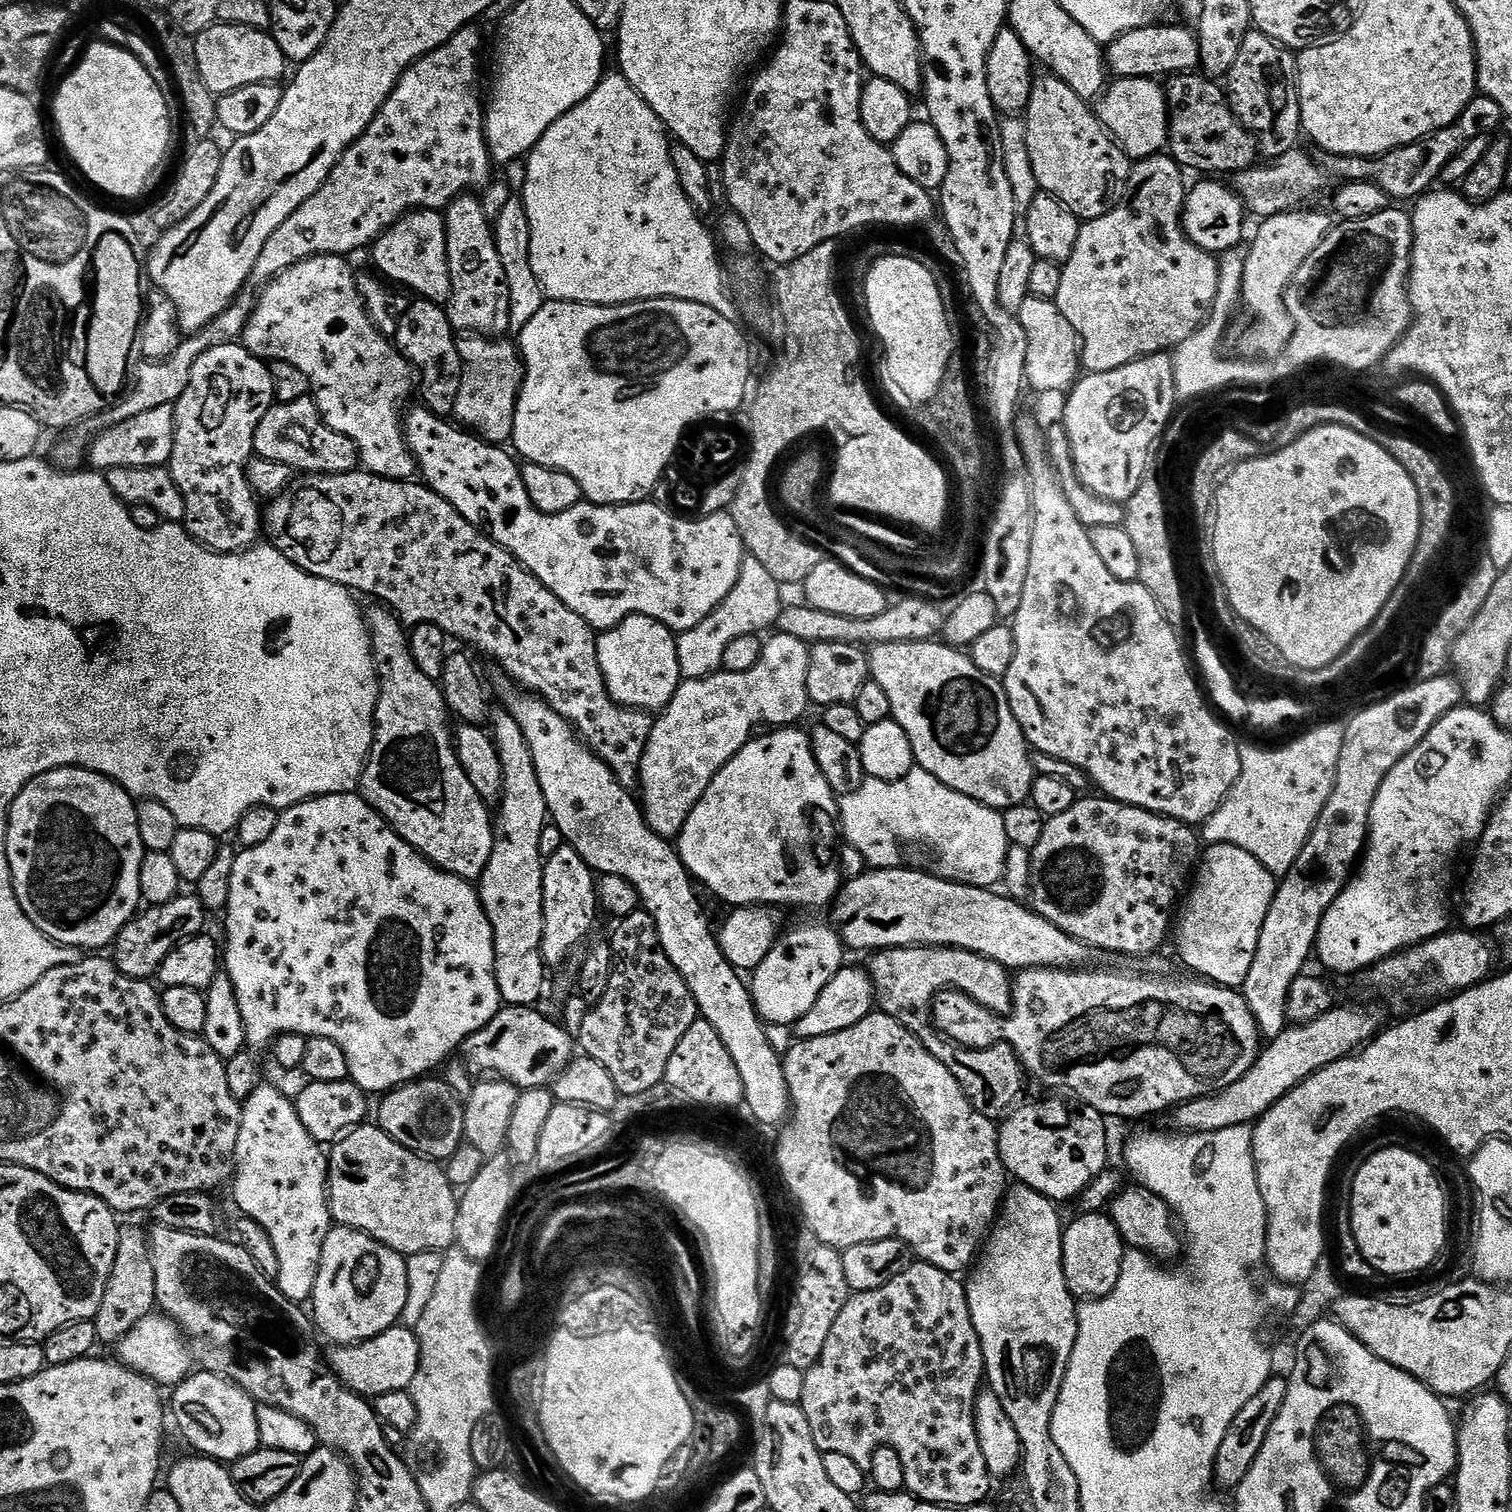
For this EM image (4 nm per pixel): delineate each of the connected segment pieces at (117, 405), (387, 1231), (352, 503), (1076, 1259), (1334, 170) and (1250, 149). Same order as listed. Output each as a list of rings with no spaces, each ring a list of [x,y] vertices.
[[[248,290],[241,292],[226,311],[218,314],[218,318],[214,318],[214,322],[210,322],[200,332],[181,339],[178,350],[174,350],[170,358],[157,361],[144,360],[137,368],[135,365],[130,376],[130,383],[122,398],[117,399],[108,411],[100,413],[99,423],[102,422],[101,425],[104,426],[121,424],[138,414],[146,414],[146,410],[158,410],[158,406],[167,404],[175,405],[176,400],[182,398],[190,382],[190,370],[194,370],[194,362],[198,362],[198,358],[202,358],[206,350],[223,344],[235,344],[243,337],[244,327],[248,325],[248,319],[252,317],[254,307],[254,296],[250,292]]]
[[[368,1122],[344,1133],[328,1152],[328,1208],[339,1227],[353,1228],[373,1236],[378,1242],[407,1258],[419,1252],[438,1252],[456,1244],[458,1192],[452,1189],[439,1163],[406,1150],[375,1123]]]
[[[357,470],[329,476],[323,474],[301,475],[281,496],[275,497],[269,504],[272,505],[269,508],[267,505],[262,516],[263,531],[272,547],[279,550],[287,560],[294,562],[294,566],[298,566],[302,571],[314,574],[318,578],[326,578],[330,582],[341,584],[343,588],[349,589],[361,597],[363,597],[362,595],[373,596],[371,598],[373,601],[391,608],[400,617],[400,623],[404,625],[405,629],[411,630],[420,624],[433,624],[438,626],[438,630],[444,632],[445,637],[452,639],[453,636],[454,639],[469,644],[469,646],[464,645],[469,649],[477,648],[482,655],[496,660],[497,666],[500,667],[497,669],[513,684],[545,700],[561,718],[567,720],[576,729],[576,735],[592,749],[599,760],[606,762],[606,766],[610,766],[610,770],[616,775],[622,787],[629,790],[637,787],[642,754],[646,750],[646,742],[650,738],[654,723],[653,717],[649,713],[641,712],[638,708],[621,708],[614,702],[614,698],[610,698],[602,674],[602,666],[598,666],[597,633],[594,629],[585,620],[578,618],[578,614],[574,614],[574,610],[570,610],[570,606],[563,604],[545,584],[538,582],[538,578],[526,571],[505,548],[499,548],[492,541],[491,536],[485,534],[481,529],[475,528],[466,518],[462,518],[462,514],[458,514],[458,510],[454,510],[454,506],[450,506],[450,502],[446,502],[423,483],[388,480],[384,476],[376,476],[367,470]]]
[[[1085,1212],[1077,1217],[1072,1225],[1064,1228],[1062,1266],[1066,1274],[1066,1286],[1077,1301],[1100,1300],[1110,1294],[1114,1286],[1118,1286],[1126,1245],[1118,1234],[1118,1226],[1114,1226],[1111,1215],[1104,1212]]]
[[[1477,94],[1472,97],[1466,110],[1462,110],[1460,117],[1454,122],[1450,122],[1450,126],[1433,132],[1432,135],[1426,136],[1418,142],[1396,148],[1384,156],[1325,155],[1324,160],[1322,160],[1322,167],[1325,172],[1333,177],[1340,177],[1338,179],[1341,181],[1363,180],[1386,190],[1386,194],[1393,201],[1404,202],[1400,200],[1409,200],[1412,202],[1423,196],[1439,181],[1442,170],[1454,158],[1454,154],[1458,154],[1470,142],[1474,142],[1474,138],[1479,136],[1491,137],[1495,128],[1504,123],[1504,111],[1498,106],[1498,102],[1494,102],[1494,98],[1489,96]]]
[[[1181,72],[1167,77],[1166,91],[1168,93],[1168,147],[1173,160],[1185,170],[1200,172],[1196,174],[1220,174],[1216,172],[1228,172],[1235,174],[1254,168],[1258,163],[1258,145],[1256,137],[1246,131],[1242,122],[1234,114],[1234,110],[1228,101],[1227,91],[1220,88],[1215,79],[1196,72]]]

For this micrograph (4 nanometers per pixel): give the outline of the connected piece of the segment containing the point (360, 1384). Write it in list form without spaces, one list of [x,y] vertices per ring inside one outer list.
[[[397,1326],[388,1328],[374,1338],[360,1344],[345,1344],[331,1349],[330,1371],[348,1389],[365,1398],[379,1398],[403,1393],[411,1389],[414,1374],[420,1365],[420,1343],[411,1328]]]

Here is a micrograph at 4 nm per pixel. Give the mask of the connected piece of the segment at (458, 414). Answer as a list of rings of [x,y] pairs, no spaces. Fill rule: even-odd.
[[[475,334],[465,335],[456,341],[458,354],[462,358],[462,386],[458,386],[452,416],[484,443],[497,446],[507,445],[511,441],[516,400],[520,396],[526,371],[519,347],[510,341],[508,338]]]

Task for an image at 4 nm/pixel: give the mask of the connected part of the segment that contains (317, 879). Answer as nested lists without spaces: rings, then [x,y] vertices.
[[[356,792],[315,796],[312,800],[304,800],[300,804],[293,806],[293,808],[285,808],[280,812],[278,826],[274,830],[274,834],[270,834],[268,841],[262,842],[262,846],[254,846],[253,848],[245,848],[237,851],[234,870],[230,874],[230,898],[228,899],[228,907],[223,919],[224,918],[224,928],[228,931],[228,945],[225,943],[222,948],[222,968],[234,986],[234,994],[238,998],[238,1010],[242,1010],[244,1039],[247,1047],[252,1050],[255,1050],[254,1048],[267,1049],[272,1041],[286,1034],[330,1038],[330,1042],[338,1042],[338,1046],[342,1046],[342,1050],[348,1059],[348,1075],[352,1083],[360,1087],[363,1092],[369,1094],[375,1094],[375,1092],[387,1094],[391,1092],[392,1089],[399,1088],[402,1084],[411,1084],[413,1080],[427,1077],[429,1073],[431,1073],[428,1072],[431,1068],[438,1067],[455,1048],[457,1051],[457,1049],[463,1045],[464,1041],[468,1040],[478,1030],[482,1030],[482,1026],[489,1024],[495,1016],[501,1015],[502,1001],[500,998],[500,991],[498,990],[496,975],[494,974],[494,930],[490,926],[490,918],[486,918],[486,914],[484,913],[479,891],[477,891],[469,881],[462,879],[461,876],[455,876],[449,872],[442,872],[436,865],[430,863],[420,851],[404,841],[401,836],[371,808],[363,795],[357,794]]]

